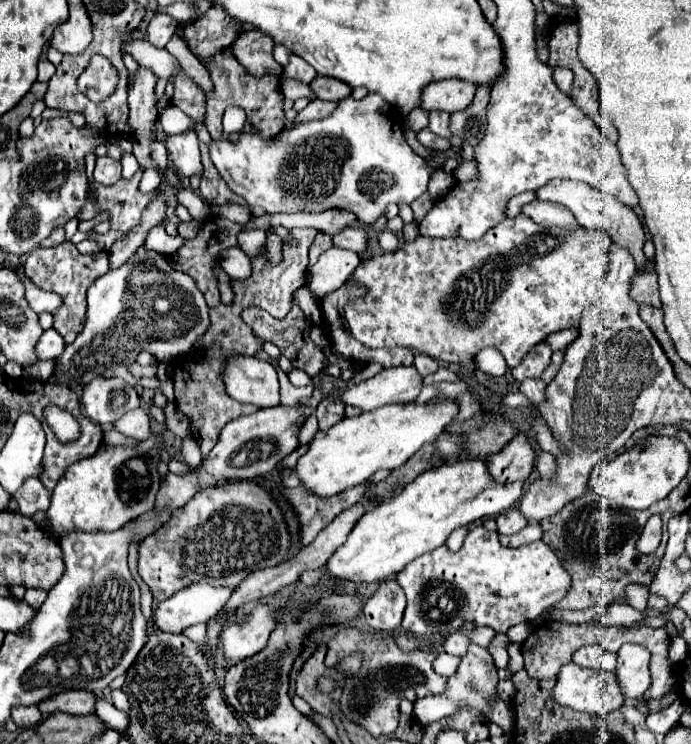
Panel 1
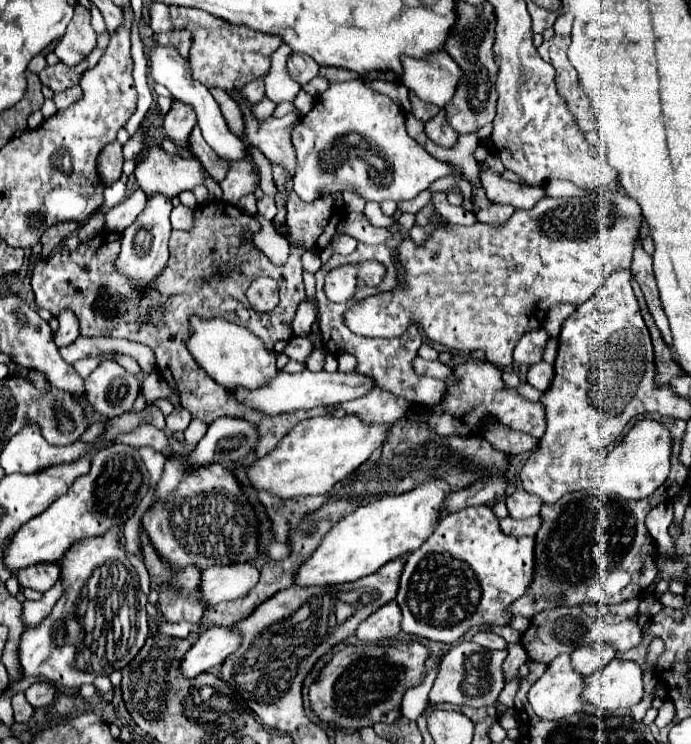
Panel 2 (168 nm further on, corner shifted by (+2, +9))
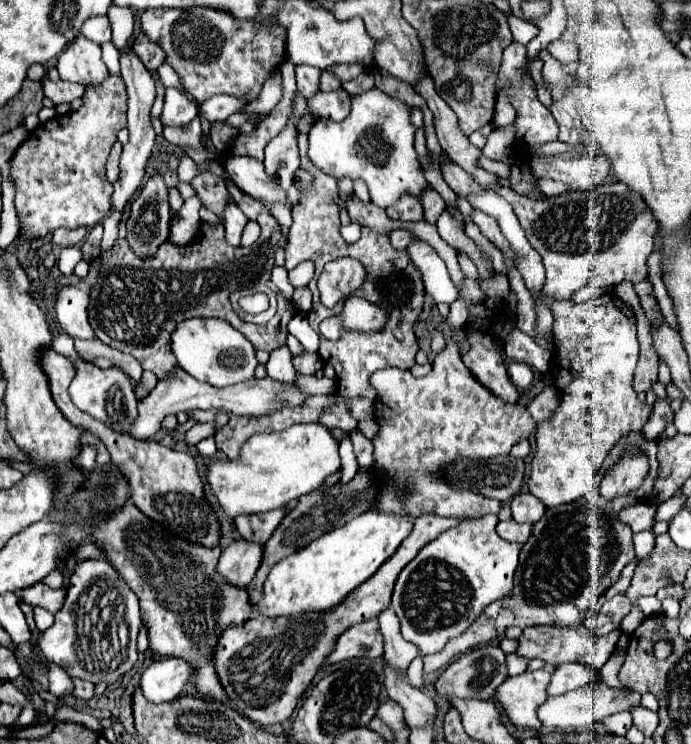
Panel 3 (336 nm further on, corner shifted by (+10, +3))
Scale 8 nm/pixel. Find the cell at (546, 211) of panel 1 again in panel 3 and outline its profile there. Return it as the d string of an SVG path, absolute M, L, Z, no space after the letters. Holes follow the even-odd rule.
M426 74L426 78L422 78L422 82L418 82L418 86L414 86L414 90L426 100L428 108L434 114L434 128L436 128L436 136L438 136L442 150L446 150L450 154L450 158L456 164L460 164L468 174L472 174L478 180L478 184L482 184L484 188L488 188L492 182L496 182L494 174L476 166L478 158L480 158L480 150L476 146L472 146L468 142L468 138L462 134L456 114L436 94L432 78Z

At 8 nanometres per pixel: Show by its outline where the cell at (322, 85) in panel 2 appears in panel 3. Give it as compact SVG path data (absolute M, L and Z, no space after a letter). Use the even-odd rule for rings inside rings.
M322 72L322 82L320 82L320 90L328 92L328 90L338 90L342 86L342 82L338 82L338 78L334 78L334 74L330 72Z

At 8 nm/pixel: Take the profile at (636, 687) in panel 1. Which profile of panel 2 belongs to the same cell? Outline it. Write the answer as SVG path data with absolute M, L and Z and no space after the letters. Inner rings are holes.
M612 660L606 668L602 668L600 672L594 672L586 678L586 686L584 686L584 700L588 704L594 704L596 708L604 710L604 712L614 712L620 708L630 708L632 704L640 702L642 698L642 668L640 664L628 662L628 660Z

